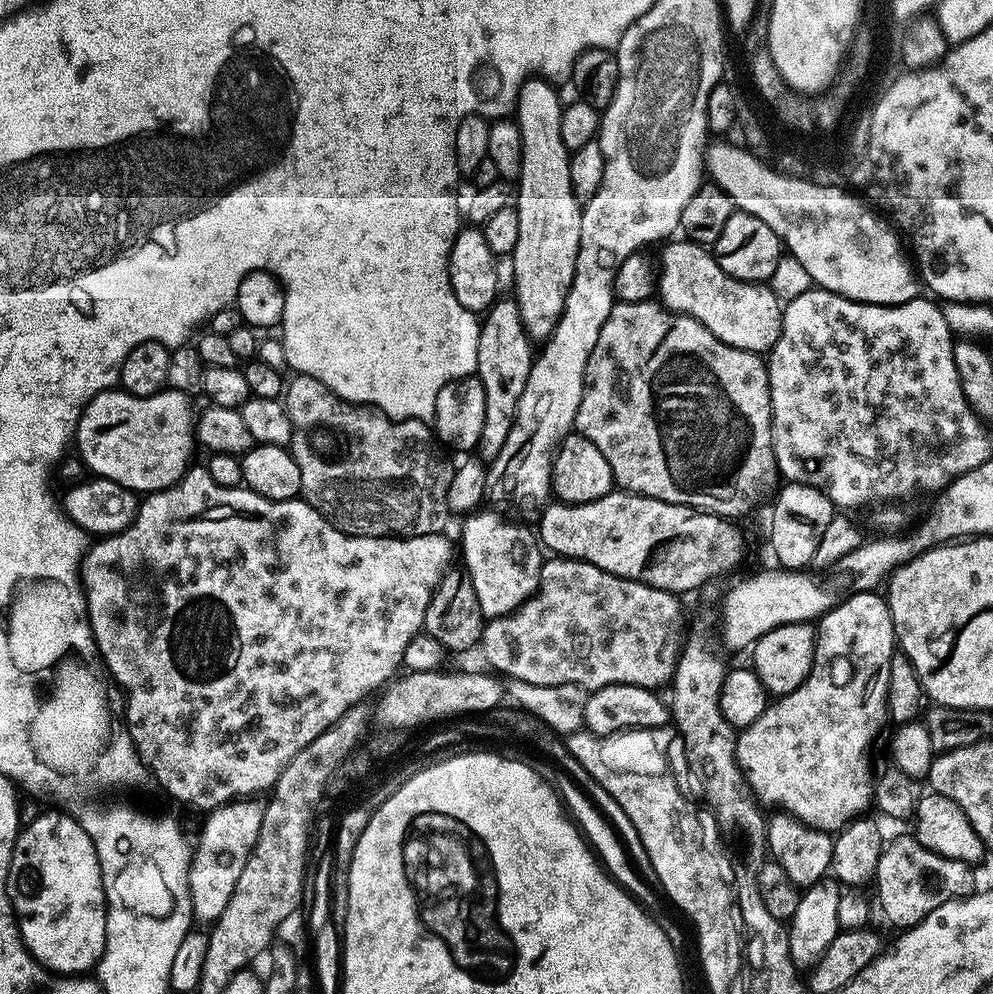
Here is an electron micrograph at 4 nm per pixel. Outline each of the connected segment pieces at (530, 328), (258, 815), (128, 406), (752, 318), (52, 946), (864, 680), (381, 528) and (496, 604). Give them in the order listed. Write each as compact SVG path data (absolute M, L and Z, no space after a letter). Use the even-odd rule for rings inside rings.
M544 78L525 80L520 93L516 96L514 109L514 119L522 134L522 170L518 191L514 196L514 207L518 214L518 246L514 246L510 263L512 263L512 276L516 279L514 298L523 314L524 328L527 329L529 337L536 342L547 341L566 306L582 234L582 201L576 197L576 188L570 182L570 153L562 142L564 104L551 86L553 87Z
M256 800L235 801L213 809L193 847L191 869L188 871L188 889L191 892L193 919L206 924L215 923L234 892L238 877L257 844L264 811Z
M169 387L153 396L131 396L123 390L99 392L84 408L80 421L76 423L74 448L80 451L89 473L105 480L118 482L137 494L161 492L176 483L190 467L188 459L194 448L194 411L189 393Z
M687 238L672 243L663 245L660 268L658 264L658 296L663 307L673 314L692 316L730 346L757 354L771 352L780 337L784 313L782 300L768 289L769 285L728 276L703 244L694 244Z
M44 812L21 827L8 871L8 897L20 925L24 947L44 969L64 978L76 978L91 973L100 963L106 946L108 905L104 902L96 847L77 817L75 820L64 812Z
M859 590L851 593L847 598L841 599L836 607L825 612L818 621L818 631L816 634L816 653L812 663L812 673L790 694L779 697L775 702L769 703L766 711L757 718L749 728L743 729L736 737L736 760L740 763L740 768L744 772L744 777L748 779L748 784L752 787L753 797L761 805L780 804L781 809L803 820L805 824L812 828L820 828L829 834L835 834L849 823L853 818L859 817L864 807L871 805L874 800L874 771L868 765L868 751L872 748L872 739L883 730L884 724L888 720L888 683L890 682L890 662L898 645L894 626L890 618L887 599L875 591L861 592Z
M293 375L287 381L284 395L282 397L284 408L288 411L288 417L292 423L293 429L308 432L311 428L329 428L332 432L344 436L344 440L348 443L348 453L340 456L337 460L327 460L324 456L312 452L308 457L300 460L300 471L302 472L302 486L300 491L302 499L306 501L314 510L318 510L318 514L322 514L322 518L326 518L326 522L330 522L339 532L345 532L348 536L435 536L445 531L444 527L448 524L450 513L448 511L448 491L450 490L450 478L454 467L453 461L448 461L443 456L441 445L438 443L436 433L431 427L426 426L423 420L394 420L387 416L385 412L378 412L371 406L361 406L352 404L349 400L344 400L338 394L331 392L322 382L318 382L318 378L310 378L309 376Z
M476 510L464 524L464 560L478 594L478 606L486 618L507 616L526 603L540 587L541 545L535 531L511 524L496 512Z

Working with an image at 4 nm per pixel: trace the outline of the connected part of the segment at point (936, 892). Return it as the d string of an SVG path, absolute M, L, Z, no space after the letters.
M911 835L904 836L885 847L878 862L878 870L874 877L876 884L876 896L880 899L880 908L888 920L900 920L900 928L907 930L920 920L926 919L938 906L946 902L963 898L977 887L973 865L961 860L951 860L945 856L937 856L936 853L923 848Z

